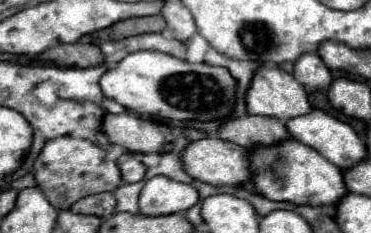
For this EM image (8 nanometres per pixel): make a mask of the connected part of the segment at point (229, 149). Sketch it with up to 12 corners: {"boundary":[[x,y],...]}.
{"boundary":[[223,139],[191,141],[187,175],[211,185],[241,185],[247,151]]}

